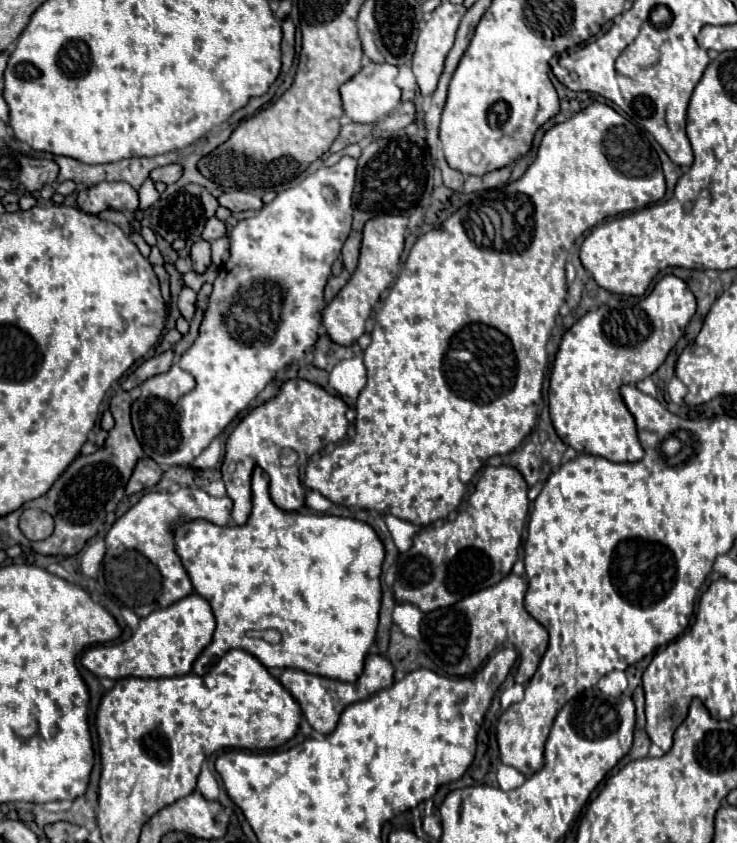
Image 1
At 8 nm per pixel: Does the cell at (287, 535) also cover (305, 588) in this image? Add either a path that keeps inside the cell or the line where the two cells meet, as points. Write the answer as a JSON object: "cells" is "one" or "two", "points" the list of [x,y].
{"cells":"one","points":[[302,561]]}

